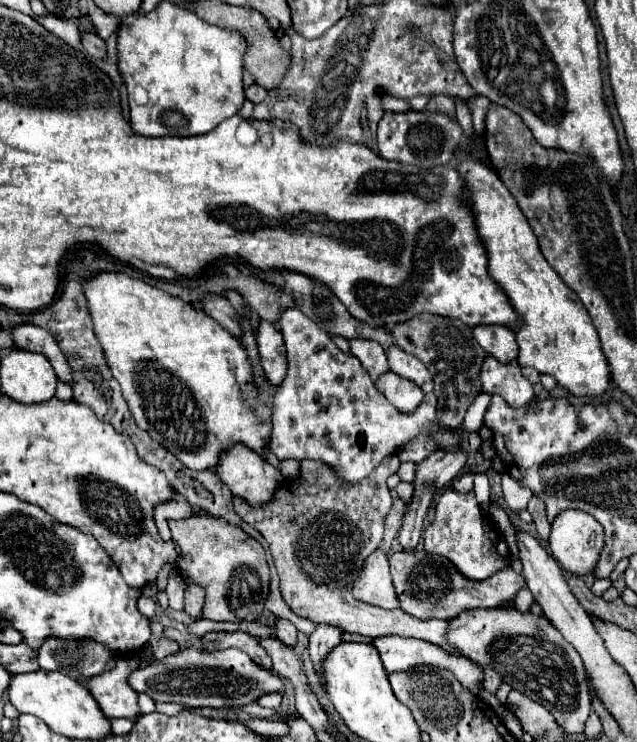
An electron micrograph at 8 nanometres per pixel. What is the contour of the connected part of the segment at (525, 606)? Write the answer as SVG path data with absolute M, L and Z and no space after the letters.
M524 586L514 600L514 607L520 612L526 612L534 602L534 598L527 586Z

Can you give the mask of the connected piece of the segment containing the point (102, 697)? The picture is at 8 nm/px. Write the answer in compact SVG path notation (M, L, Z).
M135 654L121 656L117 658L117 668L113 672L103 672L89 680L87 688L101 704L101 710L105 712L105 716L129 718L129 720L137 720L141 716L141 710L137 704L137 692L133 692L125 682L125 676L129 676L133 666L139 666L139 658Z

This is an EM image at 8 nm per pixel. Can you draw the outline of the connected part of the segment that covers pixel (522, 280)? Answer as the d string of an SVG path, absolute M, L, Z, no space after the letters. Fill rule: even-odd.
M457 152L457 166L467 184L465 200L471 204L479 234L489 252L489 274L509 296L515 312L523 318L523 326L515 330L519 344L519 366L533 366L541 374L549 374L573 396L599 398L611 390L611 370L601 348L597 328L585 312L579 296L559 280L557 272L543 258L537 238L529 228L517 202L501 184L491 168L475 162L471 154Z

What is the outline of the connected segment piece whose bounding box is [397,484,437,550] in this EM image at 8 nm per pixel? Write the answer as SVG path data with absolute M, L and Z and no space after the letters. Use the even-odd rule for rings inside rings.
M421 484L417 488L417 494L413 496L407 514L403 516L403 524L397 534L397 540L403 546L403 550L417 548L417 544L421 540L421 532L425 528L425 516L435 498L435 492L437 492L437 488L433 484Z

